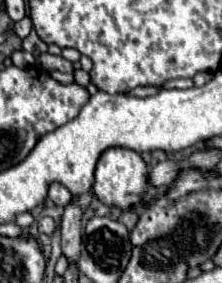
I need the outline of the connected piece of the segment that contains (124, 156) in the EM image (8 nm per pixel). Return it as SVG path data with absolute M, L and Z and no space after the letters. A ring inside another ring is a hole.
M107 148L95 168L95 182L93 182L93 194L107 206L119 206L129 208L133 204L139 204L143 200L143 194L147 190L147 164L143 158L129 148Z

